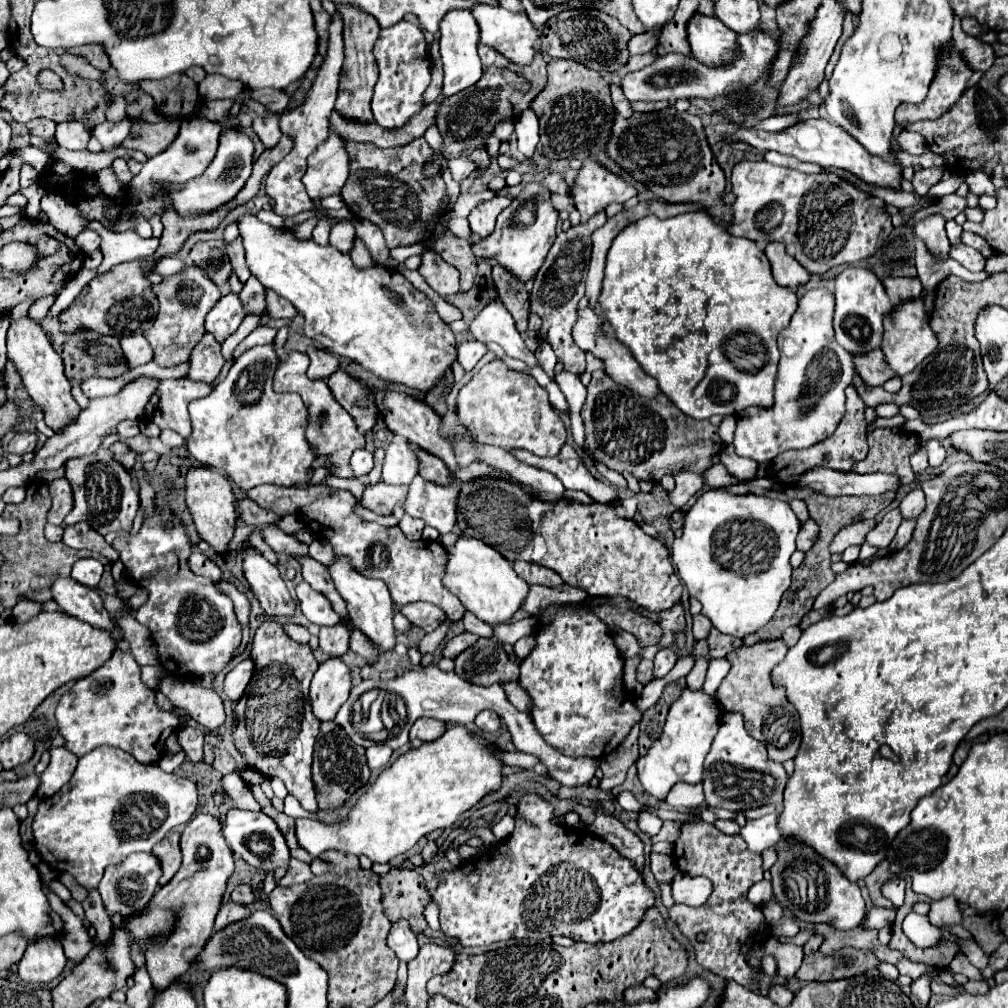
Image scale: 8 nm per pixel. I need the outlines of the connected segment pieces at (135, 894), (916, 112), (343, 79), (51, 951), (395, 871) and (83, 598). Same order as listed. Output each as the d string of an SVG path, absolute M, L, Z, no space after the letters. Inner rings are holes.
M144 852L130 854L124 862L108 866L104 872L104 878L98 886L104 906L108 908L108 914L112 916L112 914L120 912L122 916L130 916L134 910L140 910L152 898L152 892L156 892L160 876L162 876L162 872L160 872L160 864L156 862L156 856L144 854Z
M950 40L946 46L942 46L938 50L938 64L936 64L936 76L930 84L930 90L924 98L922 104L900 104L898 110L896 110L896 122L900 126L904 126L906 122L918 122L918 120L934 120L938 116L942 116L944 112L948 112L956 102L958 98L962 96L970 76L972 76L972 68L968 66L968 62L964 60L962 52L956 48L956 44Z
M338 8L344 18L344 66L340 70L340 86L336 98L336 110L354 120L372 120L370 98L378 80L378 64L374 58L374 44L378 40L380 26L372 16L364 16L364 12L356 12L356 8Z
M34 940L18 964L18 976L24 982L52 982L62 974L64 964L66 956L60 940Z
M392 868L380 876L382 906L390 914L392 922L408 920L414 934L428 930L424 908L430 902L430 892L424 878L414 868Z
M54 576L52 598L66 614L80 618L96 628L112 628L118 632L116 640L122 640L122 630L116 626L112 616L104 610L102 598L94 590L76 584L76 580L72 578Z

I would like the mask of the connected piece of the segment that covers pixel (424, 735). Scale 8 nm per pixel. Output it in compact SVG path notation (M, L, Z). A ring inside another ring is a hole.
M420 718L412 724L412 736L420 738L424 742L432 742L438 736L442 736L446 732L446 724L434 718Z

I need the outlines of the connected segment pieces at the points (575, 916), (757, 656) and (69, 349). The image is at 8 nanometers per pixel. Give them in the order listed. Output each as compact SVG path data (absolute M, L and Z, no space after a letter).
M522 794L518 800L518 808L516 808L516 816L514 816L514 832L504 838L500 844L486 848L476 860L468 860L464 862L460 868L454 870L444 870L438 874L440 882L436 886L436 890L432 892L432 902L438 906L440 910L440 926L442 932L450 938L456 938L460 942L460 946L468 946L468 948L476 948L476 946L488 946L500 940L510 940L510 938L534 938L534 936L568 936L572 940L582 940L582 942L612 942L628 932L632 932L638 922L642 920L642 914L646 908L650 908L654 904L654 894L644 886L642 874L634 868L634 864L626 858L622 858L606 840L594 836L590 830L580 830L580 828L570 828L564 824L554 824L554 808L548 800L544 800L542 796L536 794Z
M782 638L778 640L764 640L756 642L754 646L740 646L732 650L726 660L732 664L728 676L722 680L716 700L728 712L740 712L746 720L746 730L752 738L762 742L768 750L770 760L786 762L796 756L800 746L800 720L796 708L788 702L786 692L782 686L774 686L770 680L772 668L784 660L788 646Z
M64 312L56 314L56 316L46 316L42 320L42 330L48 336L48 340L52 342L54 350L62 356L64 360L64 368L66 368L66 378L70 382L80 382L86 380L90 376L104 376L104 378L116 378L122 376L122 372L128 372L124 354L120 352L120 344L114 336L102 336L94 330L76 330L72 334L62 332L60 328L60 316Z

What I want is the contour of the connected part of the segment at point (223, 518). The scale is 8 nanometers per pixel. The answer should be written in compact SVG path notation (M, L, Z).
M198 466L186 472L184 490L186 490L186 506L190 510L190 516L196 524L200 538L206 540L218 554L224 554L228 548L228 542L234 536L234 524L236 524L236 500L232 494L230 480L214 468Z

